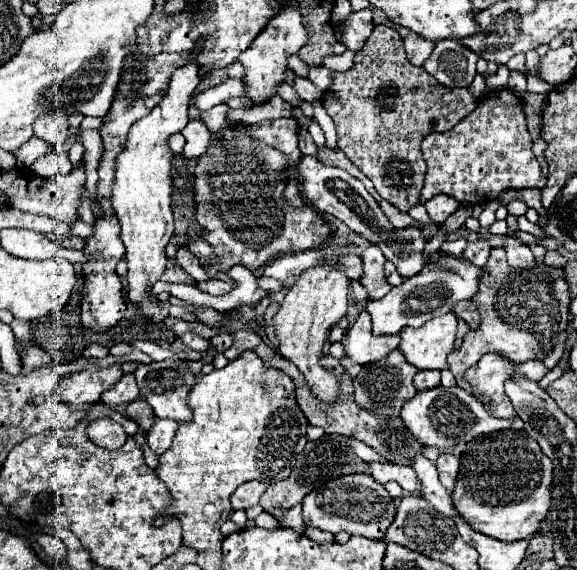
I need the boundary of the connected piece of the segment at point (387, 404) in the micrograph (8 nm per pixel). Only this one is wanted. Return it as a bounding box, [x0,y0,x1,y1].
[353,356,417,416]

